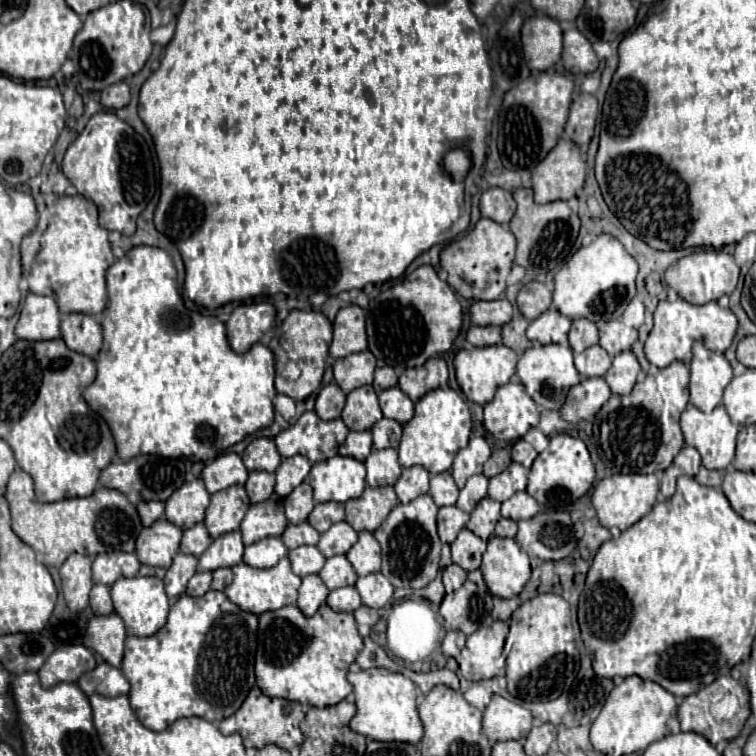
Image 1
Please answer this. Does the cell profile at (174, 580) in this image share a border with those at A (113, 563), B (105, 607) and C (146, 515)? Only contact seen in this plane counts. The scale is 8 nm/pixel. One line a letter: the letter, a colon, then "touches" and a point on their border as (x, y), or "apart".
A: apart
B: apart
C: apart

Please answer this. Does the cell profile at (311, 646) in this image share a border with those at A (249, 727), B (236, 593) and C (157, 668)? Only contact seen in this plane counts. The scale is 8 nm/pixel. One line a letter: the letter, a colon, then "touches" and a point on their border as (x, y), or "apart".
A: touches (280, 697)
B: touches (277, 609)
C: touches (254, 650)

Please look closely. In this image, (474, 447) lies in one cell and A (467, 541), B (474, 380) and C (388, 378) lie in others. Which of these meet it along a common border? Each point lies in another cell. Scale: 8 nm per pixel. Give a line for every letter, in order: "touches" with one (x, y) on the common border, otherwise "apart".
A: apart
B: apart
C: apart

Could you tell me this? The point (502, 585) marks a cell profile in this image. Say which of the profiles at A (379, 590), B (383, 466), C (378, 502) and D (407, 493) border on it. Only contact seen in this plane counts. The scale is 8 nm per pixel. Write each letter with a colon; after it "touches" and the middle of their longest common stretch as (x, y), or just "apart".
A: apart
B: apart
C: apart
D: apart

